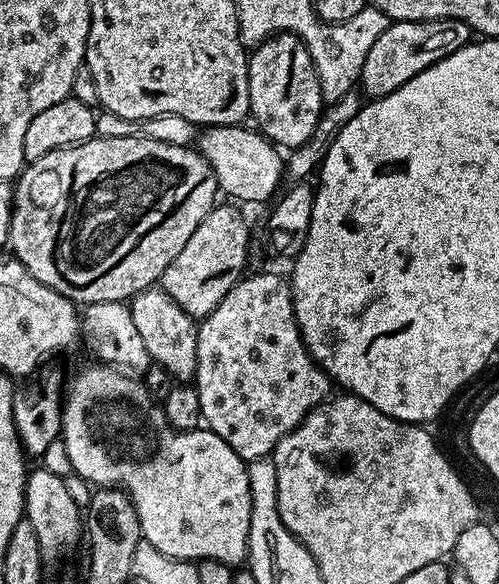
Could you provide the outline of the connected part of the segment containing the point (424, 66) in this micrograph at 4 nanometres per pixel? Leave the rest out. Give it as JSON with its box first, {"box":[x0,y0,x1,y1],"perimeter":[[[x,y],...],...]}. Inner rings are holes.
{"box":[359,20,473,98],"perimeter":[[[430,20],[429,22],[401,22],[388,23],[385,34],[373,42],[369,55],[365,58],[365,66],[359,75],[359,84],[364,97],[378,98],[393,94],[409,78],[417,78],[421,70],[429,70],[441,58],[453,54],[464,44],[472,43],[473,33],[465,22],[452,20]]]}

